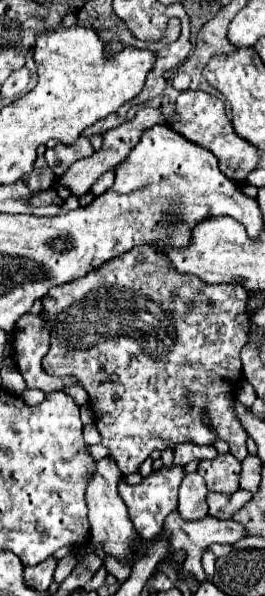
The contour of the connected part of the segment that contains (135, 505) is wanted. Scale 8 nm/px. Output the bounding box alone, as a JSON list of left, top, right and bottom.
[120,465,184,539]

